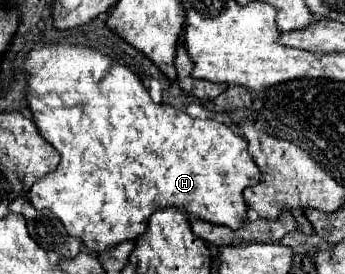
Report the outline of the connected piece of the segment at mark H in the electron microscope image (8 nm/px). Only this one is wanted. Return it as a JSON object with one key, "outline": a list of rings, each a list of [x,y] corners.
{"outline":[[[47,45],[41,49],[33,49],[25,63],[25,73],[27,73],[27,81],[29,81],[29,89],[27,89],[27,101],[29,101],[29,109],[33,113],[33,121],[39,129],[39,133],[59,151],[61,155],[61,163],[59,163],[59,171],[57,173],[47,173],[39,183],[35,183],[31,187],[31,191],[27,193],[27,199],[37,207],[37,209],[51,209],[61,223],[65,225],[67,233],[71,237],[77,237],[85,243],[87,249],[95,251],[95,253],[103,253],[111,247],[117,247],[123,241],[137,241],[145,231],[147,231],[147,221],[149,217],[161,209],[161,207],[177,207],[179,211],[185,211],[197,219],[209,221],[209,223],[217,223],[217,225],[225,225],[229,229],[239,229],[243,227],[245,219],[247,219],[247,203],[243,199],[243,191],[247,187],[253,187],[261,181],[261,171],[257,169],[257,165],[253,163],[249,151],[247,151],[247,141],[243,137],[237,137],[227,125],[217,123],[213,119],[193,119],[191,115],[187,115],[181,109],[175,109],[171,105],[159,105],[153,103],[147,89],[143,87],[143,83],[139,81],[139,77],[135,73],[131,73],[127,67],[119,65],[117,61],[113,61],[111,57],[93,51],[89,47],[77,47],[77,45]]]}

